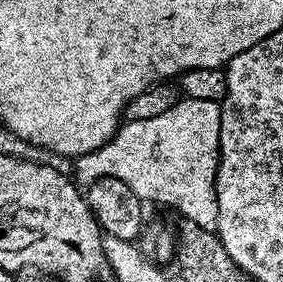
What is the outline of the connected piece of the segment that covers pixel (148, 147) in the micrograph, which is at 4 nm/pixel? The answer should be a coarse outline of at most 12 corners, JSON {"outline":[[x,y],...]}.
{"outline":[[216,100],[125,120],[72,161],[217,231]]}

